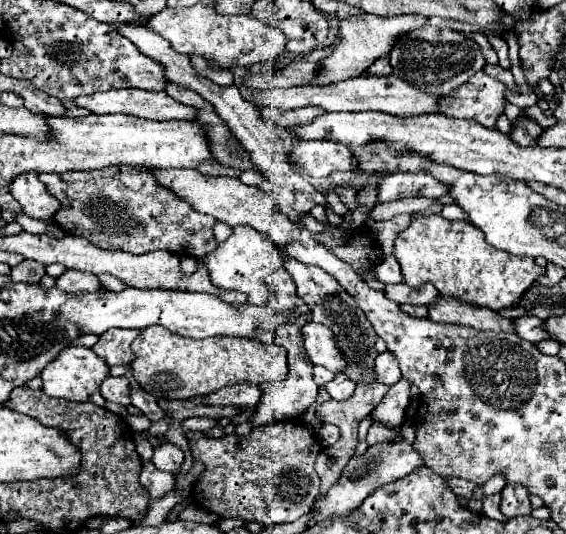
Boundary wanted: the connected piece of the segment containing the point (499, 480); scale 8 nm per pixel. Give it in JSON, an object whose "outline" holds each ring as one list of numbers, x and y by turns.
{"outline":[[496,475,496,477,492,477,490,481,486,481,486,483,482,485,482,491,484,491,486,495,490,495,490,493,500,493,500,491,504,489,504,485,506,485,504,475]]}

